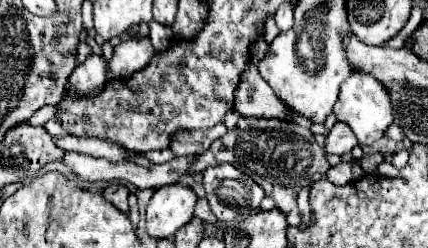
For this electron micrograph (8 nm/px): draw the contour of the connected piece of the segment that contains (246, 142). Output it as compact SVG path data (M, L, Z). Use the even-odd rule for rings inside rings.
M240 117L236 129L230 129L224 137L216 139L208 151L196 157L196 161L188 169L188 175L202 173L206 167L216 167L222 163L230 163L236 169L242 169L242 173L246 173L250 179L254 179L264 189L266 197L274 199L278 209L282 209L288 225L294 227L302 223L302 215L296 205L298 191L312 185L330 169L326 151L314 141L310 129L304 129L294 121L254 117Z

